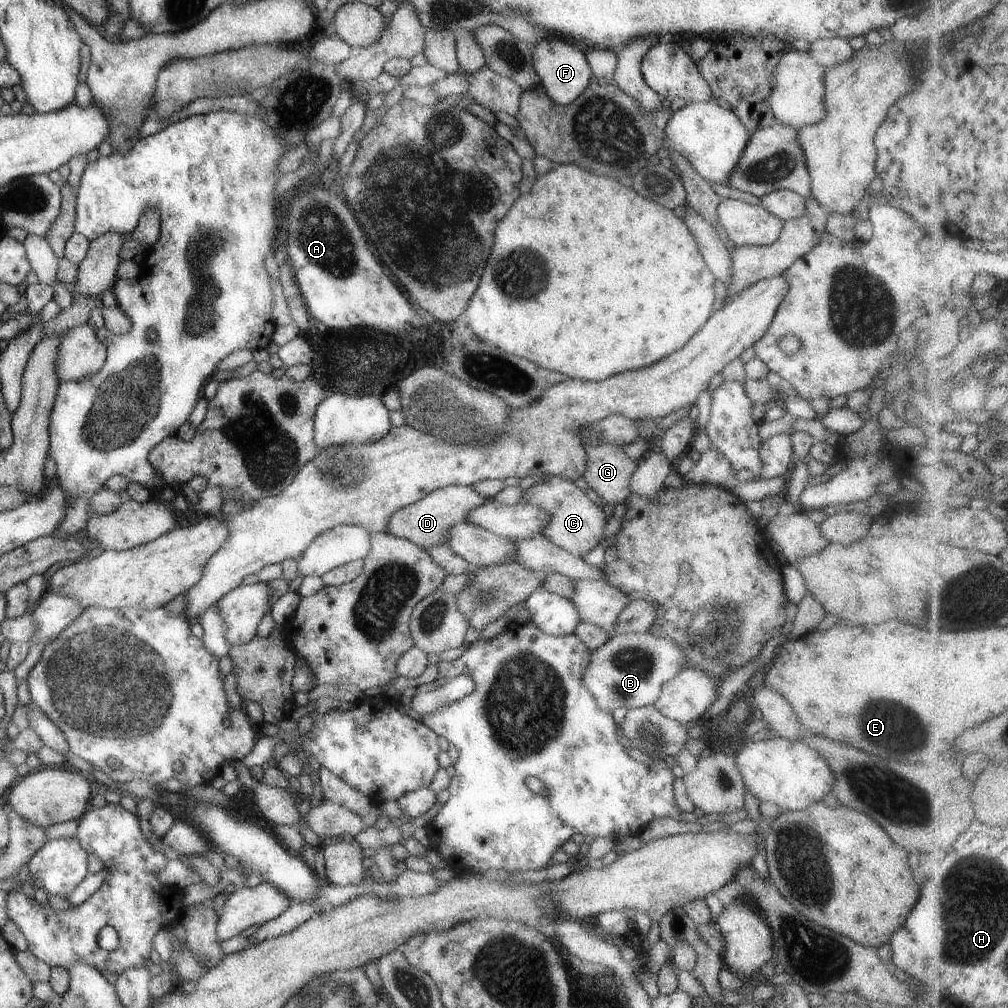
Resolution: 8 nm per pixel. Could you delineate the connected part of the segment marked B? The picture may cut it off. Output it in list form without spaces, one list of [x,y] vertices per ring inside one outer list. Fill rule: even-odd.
[[[615,632],[605,645],[592,652],[582,680],[598,706],[611,713],[621,706],[631,709],[653,705],[661,693],[660,687],[685,666],[684,652],[668,637],[657,637],[648,632]]]

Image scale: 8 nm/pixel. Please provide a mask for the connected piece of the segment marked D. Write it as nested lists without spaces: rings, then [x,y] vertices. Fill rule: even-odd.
[[[469,485],[442,487],[433,490],[418,502],[397,510],[389,518],[386,533],[390,533],[395,537],[402,537],[421,549],[429,550],[432,547],[443,545],[448,540],[448,531],[457,524],[466,523],[466,515],[473,508],[486,504],[488,500],[493,501],[494,498],[485,499]]]

